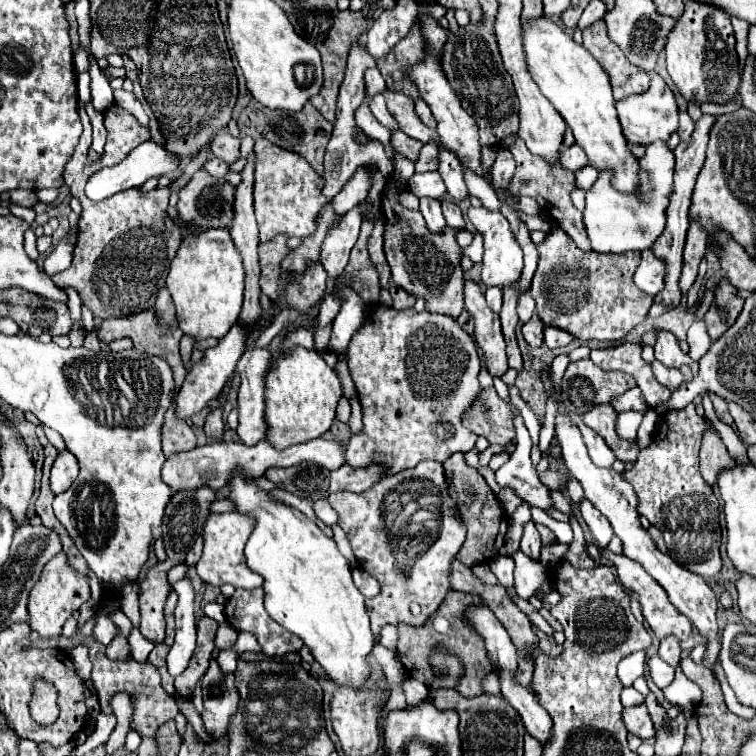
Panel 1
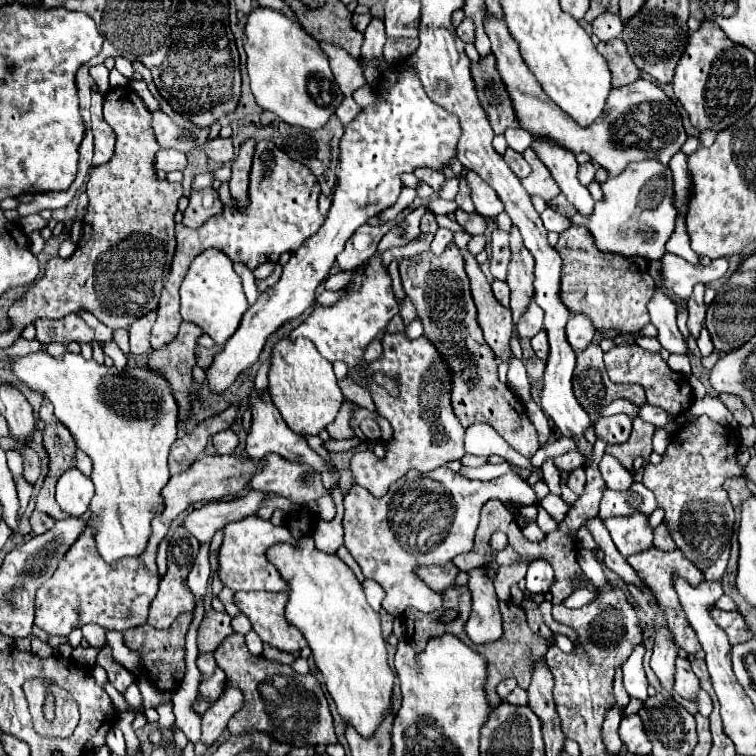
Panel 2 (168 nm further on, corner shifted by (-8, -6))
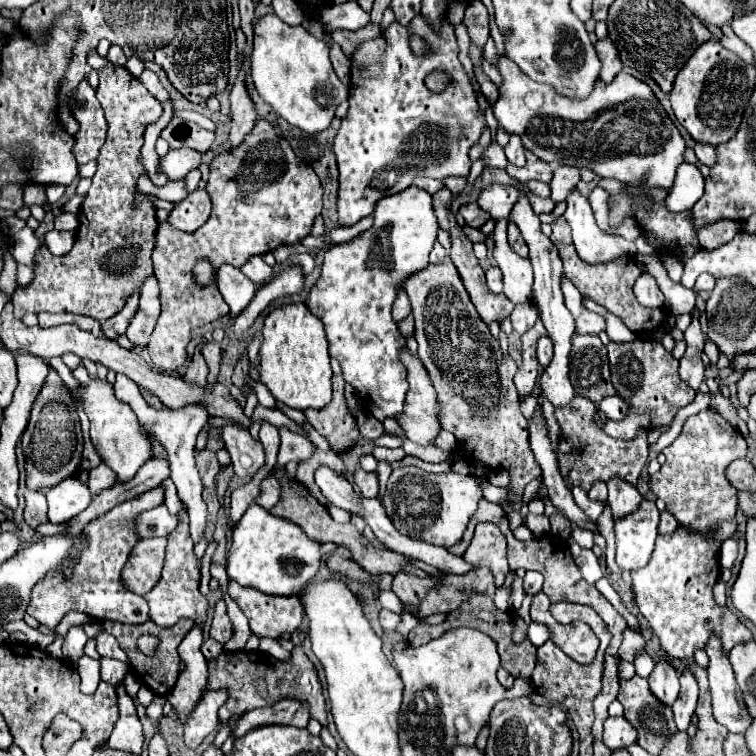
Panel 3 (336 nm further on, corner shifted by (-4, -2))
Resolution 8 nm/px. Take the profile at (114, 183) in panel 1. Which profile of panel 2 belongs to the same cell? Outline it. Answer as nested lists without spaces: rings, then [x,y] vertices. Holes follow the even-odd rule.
[[[160,150],[156,156],[156,170],[184,170],[186,168],[186,154],[178,150]]]

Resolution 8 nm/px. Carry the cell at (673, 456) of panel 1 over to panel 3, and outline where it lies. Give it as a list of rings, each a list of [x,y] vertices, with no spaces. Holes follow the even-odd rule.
[[[712,409],[690,416],[684,422],[680,436],[662,450],[666,462],[650,476],[648,488],[666,502],[666,510],[684,528],[716,528],[720,520],[732,520],[736,514],[736,488],[726,478],[726,468],[738,458],[746,458],[746,440],[730,423],[719,421]]]

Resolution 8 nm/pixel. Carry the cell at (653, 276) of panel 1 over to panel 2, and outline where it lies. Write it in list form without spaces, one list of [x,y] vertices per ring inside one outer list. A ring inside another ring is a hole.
[[[664,254],[662,266],[664,266],[662,268],[664,288],[676,292],[680,298],[688,298],[692,294],[694,284],[710,284],[722,278],[726,274],[728,260],[718,258],[712,260],[708,266],[694,266],[680,256]]]

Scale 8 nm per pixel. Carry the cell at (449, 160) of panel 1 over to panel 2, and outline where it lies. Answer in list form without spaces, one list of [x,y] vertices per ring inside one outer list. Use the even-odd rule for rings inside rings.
[[[468,172],[466,178],[472,188],[472,200],[478,214],[482,214],[484,218],[496,218],[500,212],[504,212],[504,204],[502,200],[498,200],[494,188],[490,188],[476,172]]]

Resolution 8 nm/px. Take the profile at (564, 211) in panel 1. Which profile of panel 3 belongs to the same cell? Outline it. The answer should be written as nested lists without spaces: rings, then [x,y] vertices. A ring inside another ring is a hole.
[[[526,152],[526,166],[524,166],[524,168],[516,168],[516,166],[508,164],[506,172],[508,172],[512,178],[518,178],[520,182],[530,182],[530,180],[550,182],[550,178],[554,176],[552,166],[546,164],[544,160],[540,160],[538,156],[534,156],[534,152]]]

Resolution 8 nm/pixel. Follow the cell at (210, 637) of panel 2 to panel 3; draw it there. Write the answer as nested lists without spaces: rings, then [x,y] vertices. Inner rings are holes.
[[[218,600],[214,606],[214,616],[212,616],[212,624],[210,624],[210,638],[224,644],[224,642],[228,642],[230,636],[232,636],[232,622],[226,614],[224,600]]]

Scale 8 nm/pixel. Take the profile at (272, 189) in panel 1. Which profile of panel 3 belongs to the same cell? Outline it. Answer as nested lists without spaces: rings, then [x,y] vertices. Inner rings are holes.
[[[258,120],[254,130],[244,138],[242,146],[236,150],[222,152],[210,166],[210,178],[208,178],[208,192],[212,198],[212,214],[204,226],[200,226],[196,232],[180,232],[176,228],[170,228],[166,222],[160,224],[156,232],[156,246],[154,246],[154,274],[160,284],[160,302],[162,312],[156,322],[156,328],[150,336],[148,350],[150,358],[154,362],[154,368],[160,372],[172,372],[184,366],[186,362],[186,344],[190,342],[190,330],[204,326],[208,322],[214,322],[218,318],[224,318],[228,314],[228,304],[224,302],[222,294],[216,286],[198,288],[192,282],[192,266],[198,258],[208,258],[216,268],[222,264],[242,266],[252,256],[262,256],[278,246],[290,246],[300,244],[306,236],[312,234],[314,218],[322,210],[322,186],[316,176],[316,172],[304,162],[298,160],[298,156],[292,152],[288,142],[280,138],[274,132],[274,126],[266,120]]]

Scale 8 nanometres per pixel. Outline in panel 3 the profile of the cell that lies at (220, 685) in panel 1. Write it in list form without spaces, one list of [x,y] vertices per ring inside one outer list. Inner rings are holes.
[[[208,690],[204,694],[184,728],[184,742],[188,748],[198,748],[208,734],[218,730],[218,710],[226,704],[226,700],[226,690]]]

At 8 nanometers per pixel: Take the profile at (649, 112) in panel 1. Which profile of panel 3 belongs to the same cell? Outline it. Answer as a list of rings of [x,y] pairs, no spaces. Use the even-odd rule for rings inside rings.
[[[508,56],[498,58],[498,72],[502,76],[500,84],[500,96],[496,104],[492,104],[494,116],[498,124],[510,132],[518,134],[522,138],[524,148],[534,152],[538,158],[546,160],[548,164],[568,164],[576,168],[590,168],[600,178],[614,178],[620,182],[638,180],[638,176],[648,174],[650,184],[660,188],[670,188],[674,180],[674,172],[678,164],[684,162],[682,152],[686,148],[684,138],[680,136],[678,128],[654,96],[652,88],[626,72],[620,72],[610,84],[604,84],[598,80],[594,94],[590,94],[586,100],[570,100],[566,96],[558,96],[554,88],[548,88],[548,84],[538,84],[530,80]]]

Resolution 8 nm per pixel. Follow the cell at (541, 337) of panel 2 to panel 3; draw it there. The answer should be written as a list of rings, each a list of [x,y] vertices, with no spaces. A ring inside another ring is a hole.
[[[542,336],[542,340],[538,340],[538,362],[542,366],[546,366],[550,362],[550,356],[552,356],[552,344],[550,344],[550,338],[548,336]]]

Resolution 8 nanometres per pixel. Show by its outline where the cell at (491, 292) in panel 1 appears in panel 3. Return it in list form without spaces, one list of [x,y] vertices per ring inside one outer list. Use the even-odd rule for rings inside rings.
[[[492,266],[486,270],[486,280],[492,292],[502,292],[502,272],[498,266]]]

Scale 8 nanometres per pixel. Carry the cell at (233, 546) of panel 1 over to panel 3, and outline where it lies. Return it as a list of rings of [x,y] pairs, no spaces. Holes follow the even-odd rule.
[[[252,504],[232,532],[232,546],[228,552],[226,572],[228,572],[228,578],[238,582],[240,586],[250,586],[260,592],[276,594],[276,596],[292,596],[292,594],[298,594],[302,590],[302,584],[308,584],[318,572],[318,566],[320,566],[318,548],[320,544],[306,538],[306,534],[300,528],[296,528],[296,524],[276,518],[270,512],[266,512],[262,506]]]

